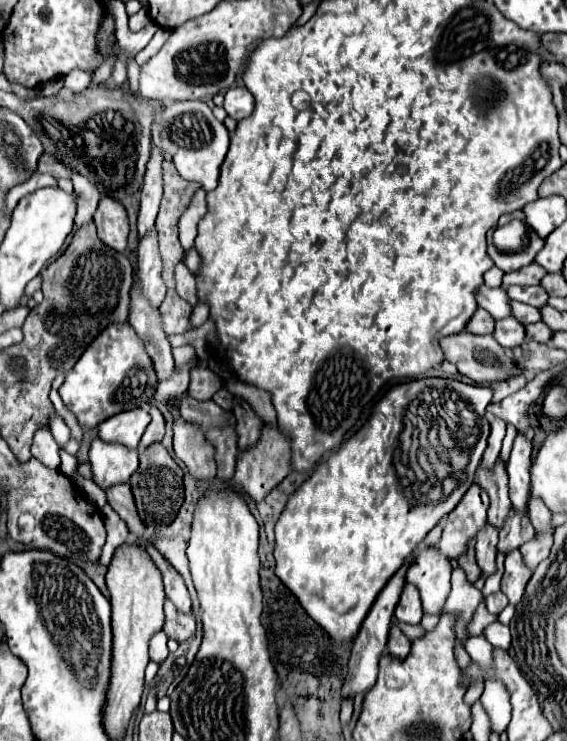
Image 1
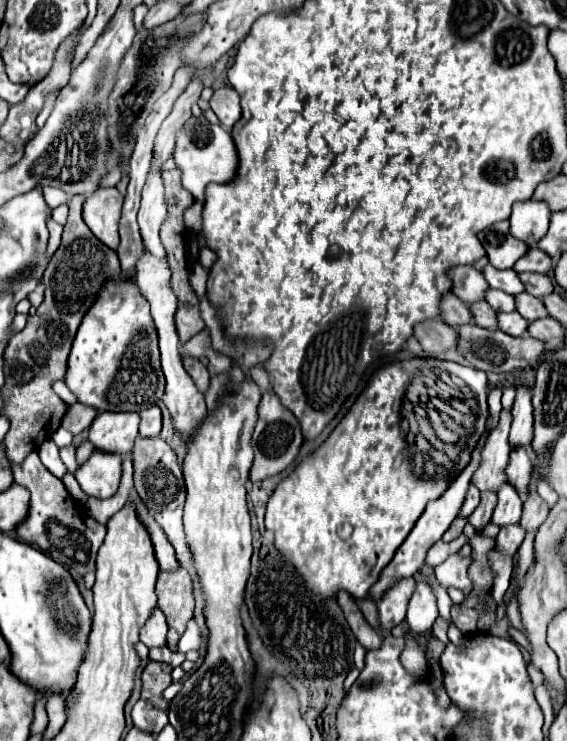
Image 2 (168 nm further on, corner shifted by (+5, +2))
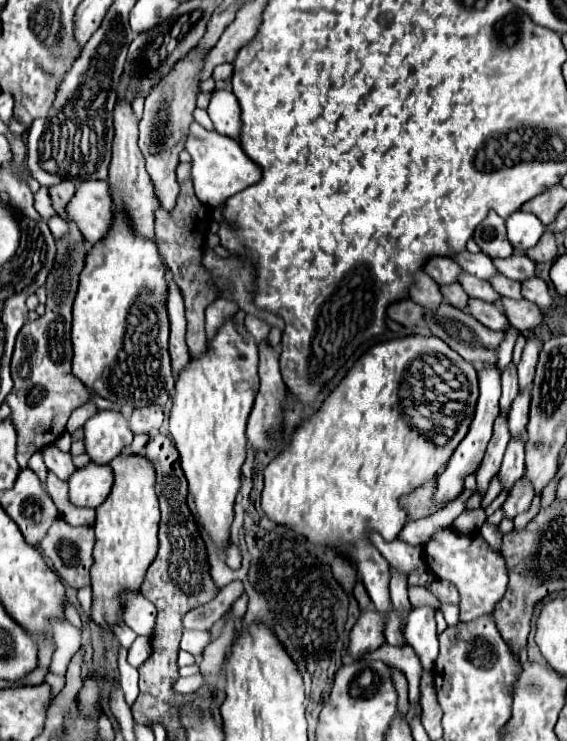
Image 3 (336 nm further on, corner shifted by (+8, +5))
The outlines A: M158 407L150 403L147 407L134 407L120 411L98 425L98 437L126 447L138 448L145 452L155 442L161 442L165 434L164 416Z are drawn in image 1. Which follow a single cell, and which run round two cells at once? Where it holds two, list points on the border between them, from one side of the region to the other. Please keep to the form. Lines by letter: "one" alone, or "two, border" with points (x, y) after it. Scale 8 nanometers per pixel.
A: two, border (148, 409), (150, 418), (139, 439), (138, 447)

